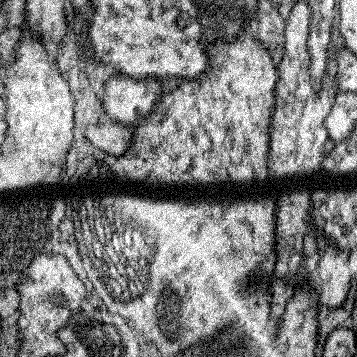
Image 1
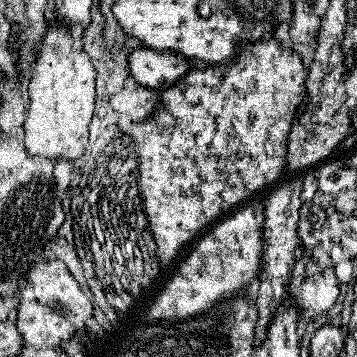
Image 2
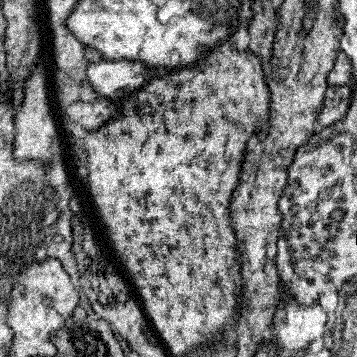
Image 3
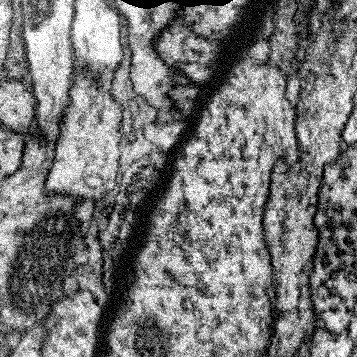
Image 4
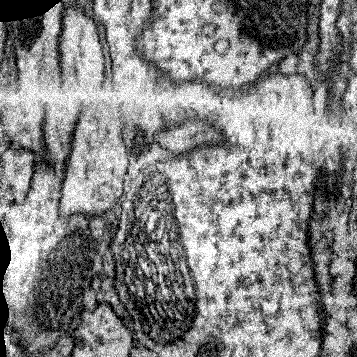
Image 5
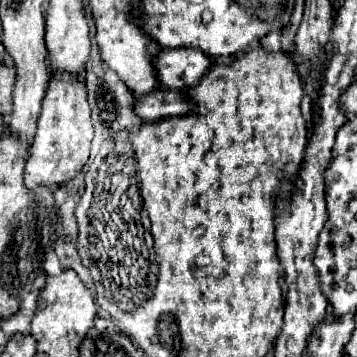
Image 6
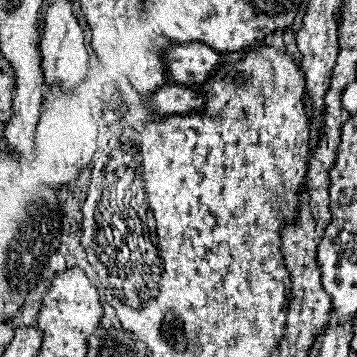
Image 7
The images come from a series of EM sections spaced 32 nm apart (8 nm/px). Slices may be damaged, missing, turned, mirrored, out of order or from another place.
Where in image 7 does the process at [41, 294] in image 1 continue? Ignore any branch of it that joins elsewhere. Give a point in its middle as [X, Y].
[71, 311]

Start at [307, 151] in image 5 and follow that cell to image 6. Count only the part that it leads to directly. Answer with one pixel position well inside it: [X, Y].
[187, 261]

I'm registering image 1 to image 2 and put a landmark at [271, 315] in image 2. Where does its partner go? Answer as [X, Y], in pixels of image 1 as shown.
[284, 318]

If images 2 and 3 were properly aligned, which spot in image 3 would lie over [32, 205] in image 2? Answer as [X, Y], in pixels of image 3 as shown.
[24, 205]

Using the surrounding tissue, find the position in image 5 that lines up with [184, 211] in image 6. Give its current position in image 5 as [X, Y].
[220, 245]

